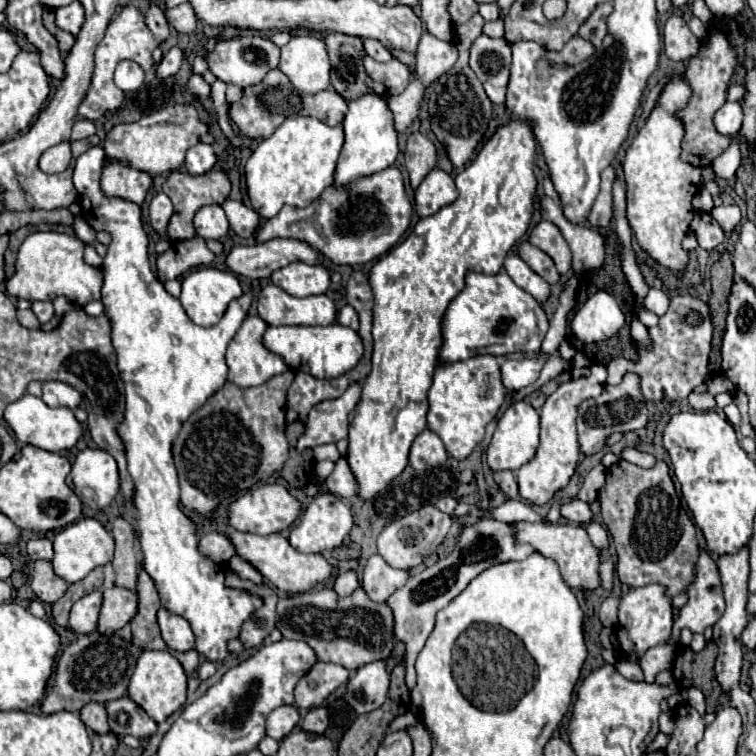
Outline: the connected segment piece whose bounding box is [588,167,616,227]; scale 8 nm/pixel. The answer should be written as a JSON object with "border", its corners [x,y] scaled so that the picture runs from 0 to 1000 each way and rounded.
{"border":[[[804,221],[796,226],[796,245],[794,245],[794,255],[786,266],[786,274],[778,284],[778,298],[780,300],[804,300],[810,292],[810,242],[812,242],[815,231],[812,224]]]}

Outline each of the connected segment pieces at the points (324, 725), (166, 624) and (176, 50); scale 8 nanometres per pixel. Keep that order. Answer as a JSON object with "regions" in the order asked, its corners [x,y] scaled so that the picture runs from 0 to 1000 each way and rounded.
{"regions":[[[[429,935],[410,938],[399,951],[399,964],[415,972],[426,972],[434,964],[434,940]]],[[[217,803],[209,806],[206,816],[209,816],[212,835],[214,835],[214,845],[220,848],[225,858],[233,858],[233,861],[257,858],[257,837],[251,832],[251,824],[243,816],[225,811]]],[[[228,62],[217,73],[217,78],[209,83],[209,99],[212,102],[228,102],[228,99],[235,97],[238,86],[241,86],[241,65],[238,62]]]]}

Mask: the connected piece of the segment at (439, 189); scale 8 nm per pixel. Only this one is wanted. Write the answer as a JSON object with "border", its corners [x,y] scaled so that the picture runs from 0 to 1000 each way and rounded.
{"border":[[[571,224],[558,239],[558,245],[550,250],[548,276],[556,287],[566,287],[582,279],[585,274],[595,271],[603,261],[606,253],[601,237],[585,224]]]}

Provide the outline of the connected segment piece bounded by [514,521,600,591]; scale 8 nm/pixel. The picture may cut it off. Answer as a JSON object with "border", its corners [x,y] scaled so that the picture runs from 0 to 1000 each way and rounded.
{"border":[[[683,689],[680,694],[683,694],[683,708],[680,708],[683,716],[698,718],[720,737],[733,739],[751,776],[770,782],[786,782],[788,776],[794,776],[794,761],[791,761],[794,734],[791,726],[780,718],[780,710],[770,694],[738,694],[738,692],[717,692],[717,689],[714,692]]]}

